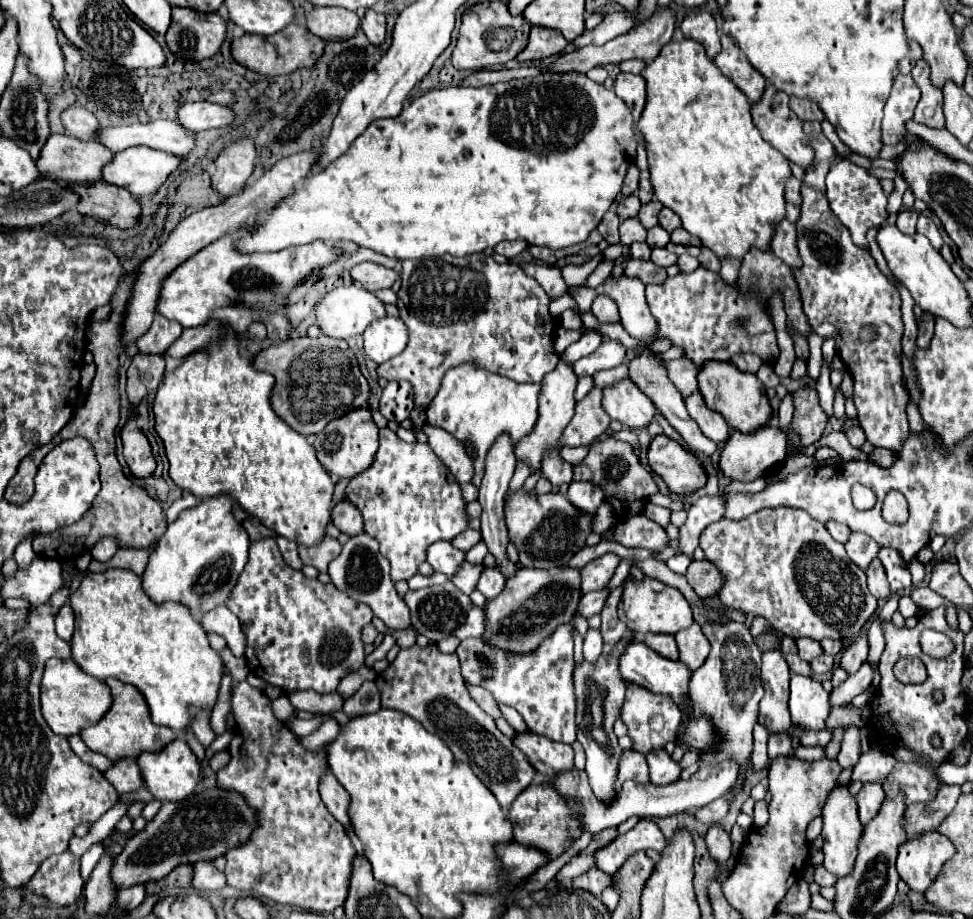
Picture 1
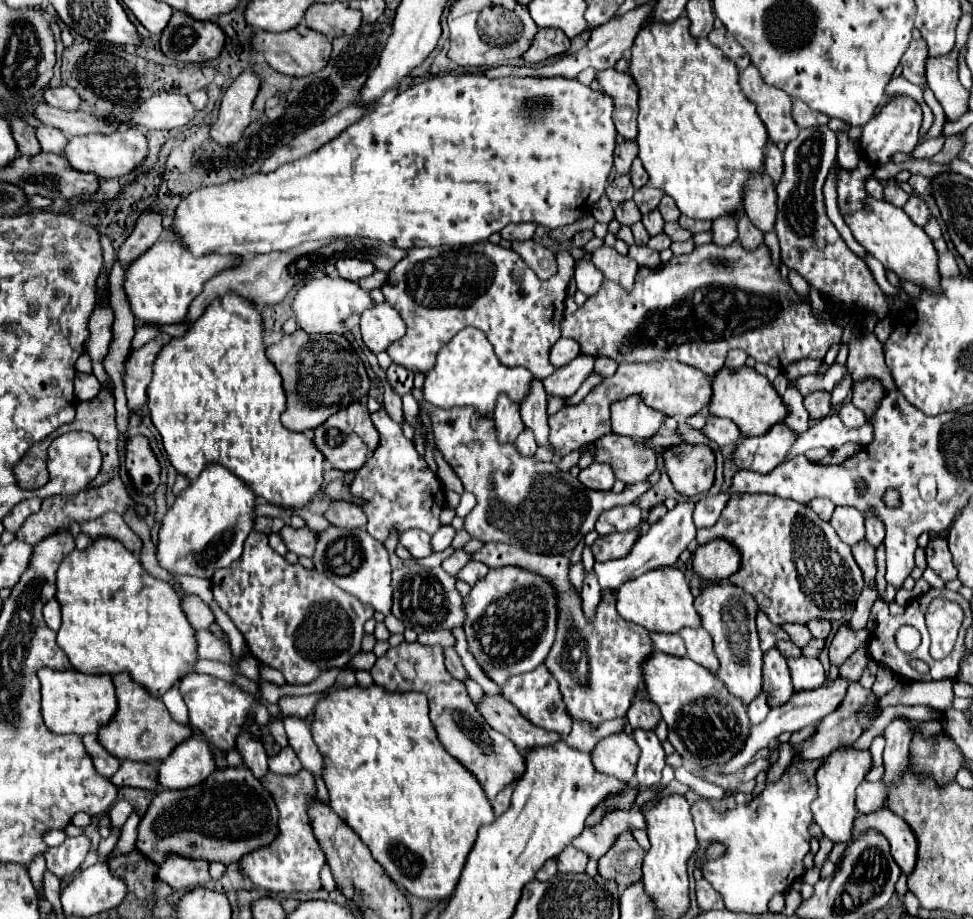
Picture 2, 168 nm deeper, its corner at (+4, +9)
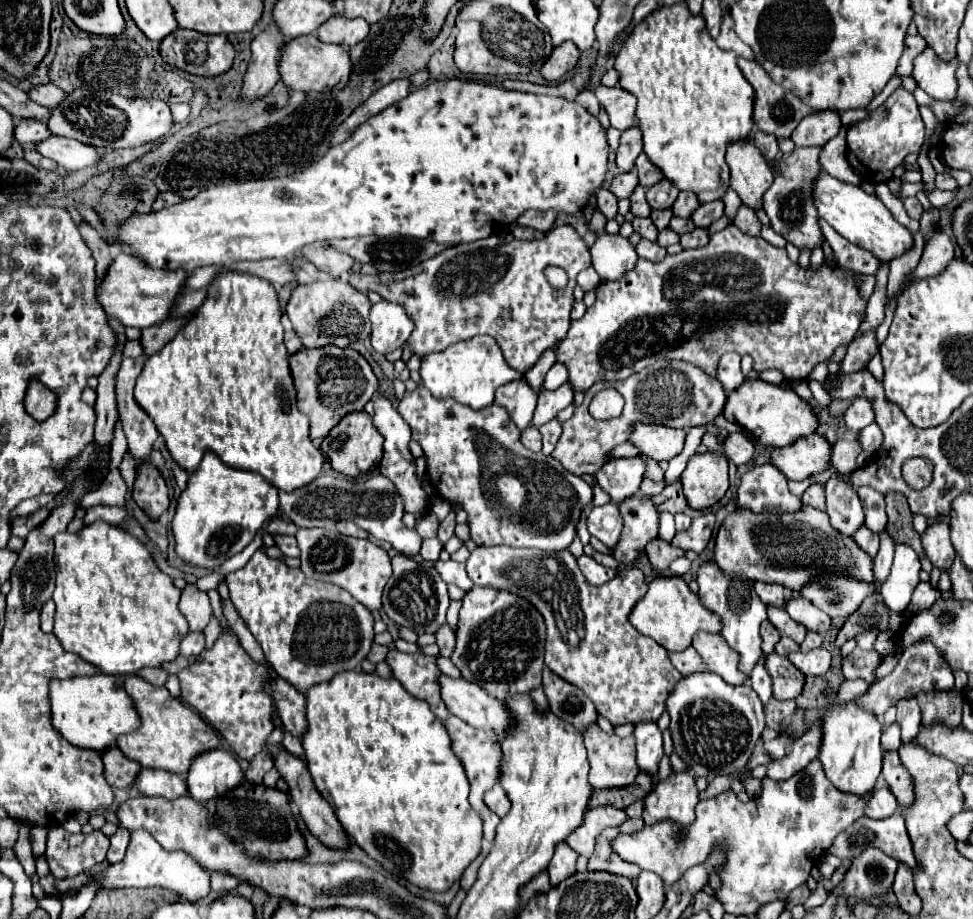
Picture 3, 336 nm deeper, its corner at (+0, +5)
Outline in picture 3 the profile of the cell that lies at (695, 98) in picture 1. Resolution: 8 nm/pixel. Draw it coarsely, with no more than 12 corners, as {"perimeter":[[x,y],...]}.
{"perimeter":[[680,2],[616,54],[644,154],[702,204],[754,90]]}

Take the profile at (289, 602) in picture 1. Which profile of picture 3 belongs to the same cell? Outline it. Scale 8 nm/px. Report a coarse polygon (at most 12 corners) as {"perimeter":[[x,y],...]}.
{"perimeter":[[256,550],[226,580],[300,692],[354,670],[372,614]]}

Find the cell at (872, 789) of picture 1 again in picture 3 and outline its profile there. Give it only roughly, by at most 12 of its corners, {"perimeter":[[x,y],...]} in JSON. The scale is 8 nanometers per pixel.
{"perimeter":[[888,786],[872,790],[866,816],[878,820],[896,812],[896,798]]}

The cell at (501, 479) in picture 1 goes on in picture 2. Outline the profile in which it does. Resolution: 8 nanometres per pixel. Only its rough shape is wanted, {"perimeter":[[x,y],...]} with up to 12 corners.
{"perimeter":[[498,398],[494,422],[500,444],[524,430],[518,404]]}

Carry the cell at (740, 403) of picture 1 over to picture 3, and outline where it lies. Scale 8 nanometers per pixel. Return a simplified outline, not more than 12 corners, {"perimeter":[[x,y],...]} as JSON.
{"perimeter":[[758,378],[730,392],[724,416],[760,444],[790,446],[818,418],[794,390]]}

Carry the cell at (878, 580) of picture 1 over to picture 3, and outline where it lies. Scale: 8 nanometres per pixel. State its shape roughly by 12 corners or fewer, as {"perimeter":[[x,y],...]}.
{"perimeter":[[866,524],[854,532],[854,540],[872,558],[878,552],[878,534]]}

